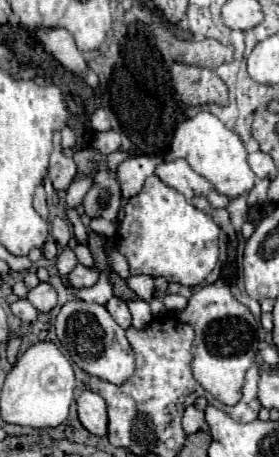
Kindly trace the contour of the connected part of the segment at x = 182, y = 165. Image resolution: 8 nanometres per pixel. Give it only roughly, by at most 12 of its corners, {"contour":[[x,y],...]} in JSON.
{"contour":[[164,161],[156,167],[168,187],[186,199],[204,195],[212,207],[228,205],[228,197],[194,173],[186,161]]}

